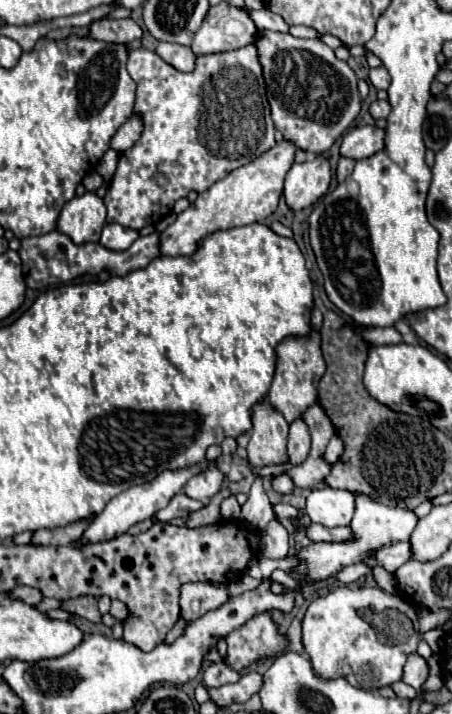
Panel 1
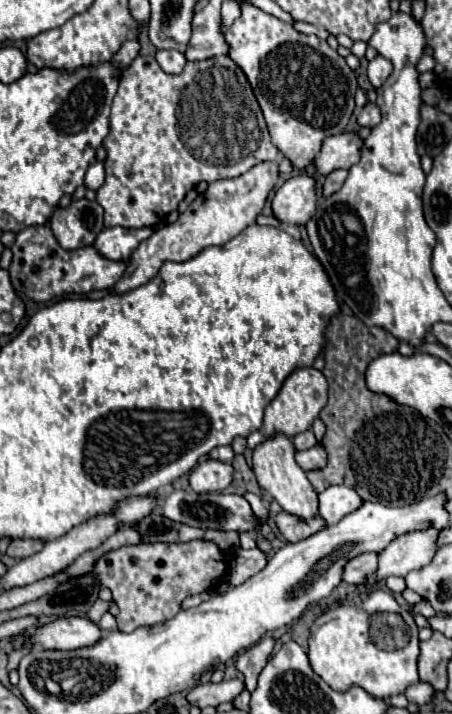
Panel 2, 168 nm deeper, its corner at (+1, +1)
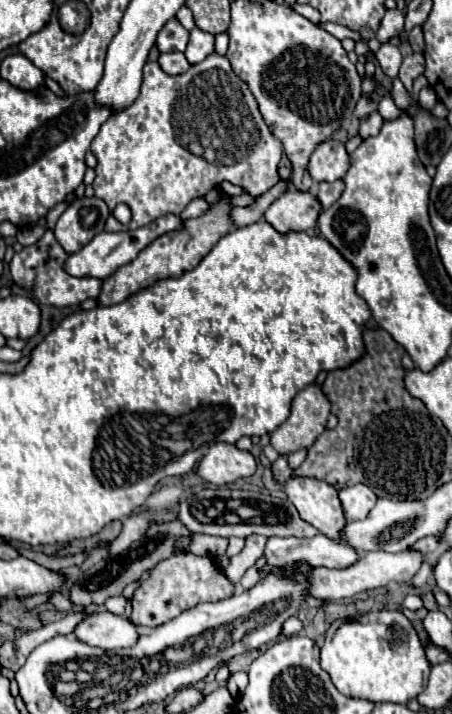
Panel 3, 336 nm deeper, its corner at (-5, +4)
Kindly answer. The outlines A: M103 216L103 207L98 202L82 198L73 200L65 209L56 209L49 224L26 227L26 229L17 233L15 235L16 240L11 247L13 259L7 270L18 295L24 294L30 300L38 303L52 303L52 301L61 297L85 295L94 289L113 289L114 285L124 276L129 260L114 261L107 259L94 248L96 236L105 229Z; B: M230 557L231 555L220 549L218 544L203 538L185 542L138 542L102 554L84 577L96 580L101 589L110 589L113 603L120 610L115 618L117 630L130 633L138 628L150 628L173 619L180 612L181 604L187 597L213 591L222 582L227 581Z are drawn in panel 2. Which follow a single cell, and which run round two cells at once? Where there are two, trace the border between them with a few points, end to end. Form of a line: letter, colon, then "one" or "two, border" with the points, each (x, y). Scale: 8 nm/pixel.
A: two, border (49, 224), (48, 226), (57, 242), (64, 248), (73, 249), (88, 244), (92, 245)
B: one

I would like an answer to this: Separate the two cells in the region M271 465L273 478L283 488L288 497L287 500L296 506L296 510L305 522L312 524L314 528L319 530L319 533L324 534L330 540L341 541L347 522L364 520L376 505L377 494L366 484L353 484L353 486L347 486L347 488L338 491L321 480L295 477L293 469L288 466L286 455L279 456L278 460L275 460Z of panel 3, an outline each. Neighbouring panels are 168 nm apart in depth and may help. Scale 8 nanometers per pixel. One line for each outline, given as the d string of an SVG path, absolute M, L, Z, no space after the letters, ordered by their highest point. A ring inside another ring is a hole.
M286 455L279 456L278 460L275 460L271 465L273 478L283 488L284 493L288 497L287 500L290 500L296 506L296 510L298 510L302 519L308 524L312 524L314 528L319 530L319 533L324 534L330 540L341 541L344 527L349 520L347 520L344 513L344 507L342 507L339 498L339 491L321 480L295 477L293 469L288 466Z
M361 483L342 488L339 498L349 521L364 520L377 502L377 494Z

